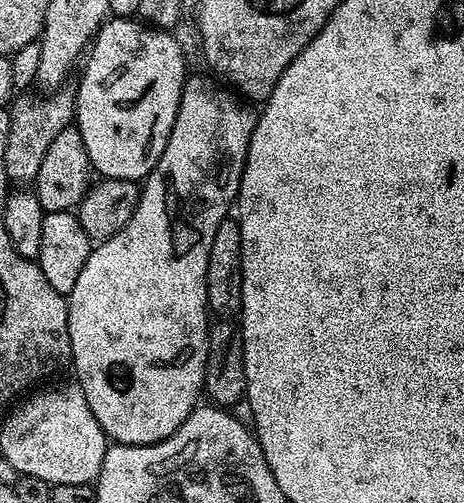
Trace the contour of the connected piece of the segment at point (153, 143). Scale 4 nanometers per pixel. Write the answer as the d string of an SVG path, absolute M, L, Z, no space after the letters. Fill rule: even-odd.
M110 18L89 45L86 69L82 72L82 81L76 84L76 127L84 138L90 167L99 177L145 181L160 154L164 154L188 75L186 56L174 35L173 31L147 26L134 18Z

